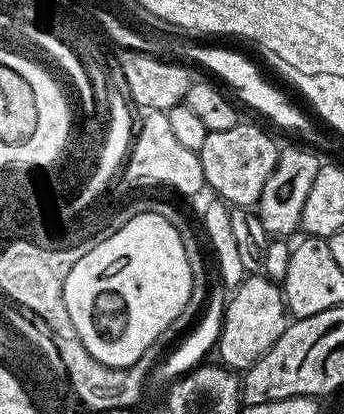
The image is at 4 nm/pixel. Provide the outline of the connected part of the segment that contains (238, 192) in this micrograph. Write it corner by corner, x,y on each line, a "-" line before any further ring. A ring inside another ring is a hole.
239,122
231,130
209,132
203,138
199,153
203,166
203,178
206,185
214,188
216,195
226,205
235,208
253,208
259,194
263,194
263,182
275,168
279,144
276,144
267,133
253,124

